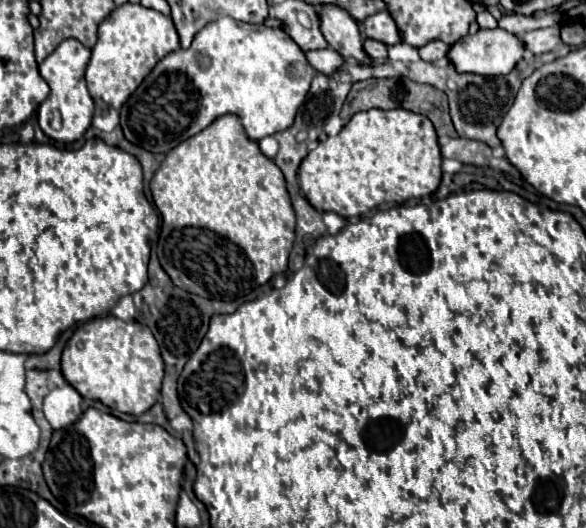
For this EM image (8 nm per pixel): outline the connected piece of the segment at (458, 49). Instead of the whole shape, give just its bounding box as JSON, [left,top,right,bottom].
[448,29,524,75]

